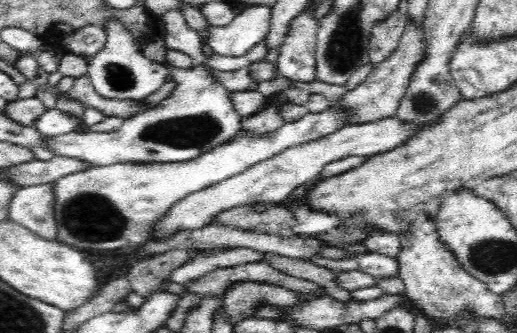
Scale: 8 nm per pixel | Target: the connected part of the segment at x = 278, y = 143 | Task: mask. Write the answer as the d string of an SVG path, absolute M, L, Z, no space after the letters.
M333 103L324 112L308 112L304 119L296 123L285 123L281 131L276 131L274 134L264 134L260 138L253 138L243 128L226 144L220 144L220 146L212 148L210 152L202 152L194 160L174 163L116 163L105 167L90 167L88 170L75 172L72 176L59 178L53 184L54 214L58 227L57 241L59 243L64 242L65 245L70 245L79 250L92 252L144 244L150 240L155 224L167 215L168 209L172 208L173 204L182 200L185 196L221 180L226 180L235 174L240 174L253 164L266 160L292 145L304 144L328 136L348 126L346 125L348 120L350 120L349 112L345 112L343 108L339 108Z

